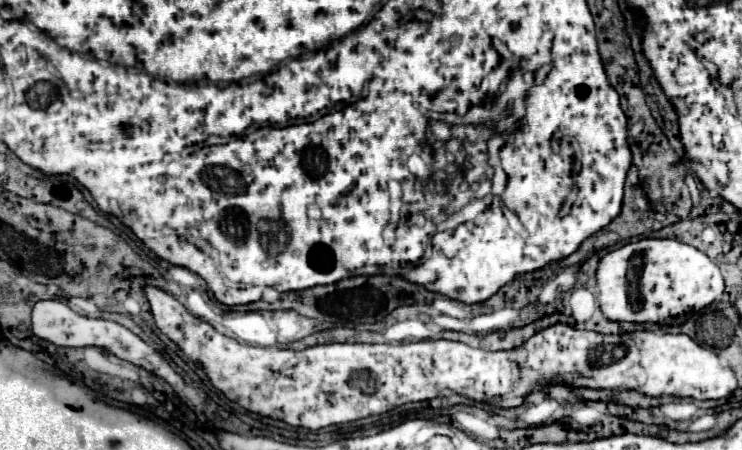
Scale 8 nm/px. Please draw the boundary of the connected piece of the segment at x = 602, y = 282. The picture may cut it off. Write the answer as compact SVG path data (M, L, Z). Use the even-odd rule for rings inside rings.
M644 238L608 252L596 270L598 304L612 322L680 326L694 312L720 300L724 280L720 268L700 250L680 240Z

